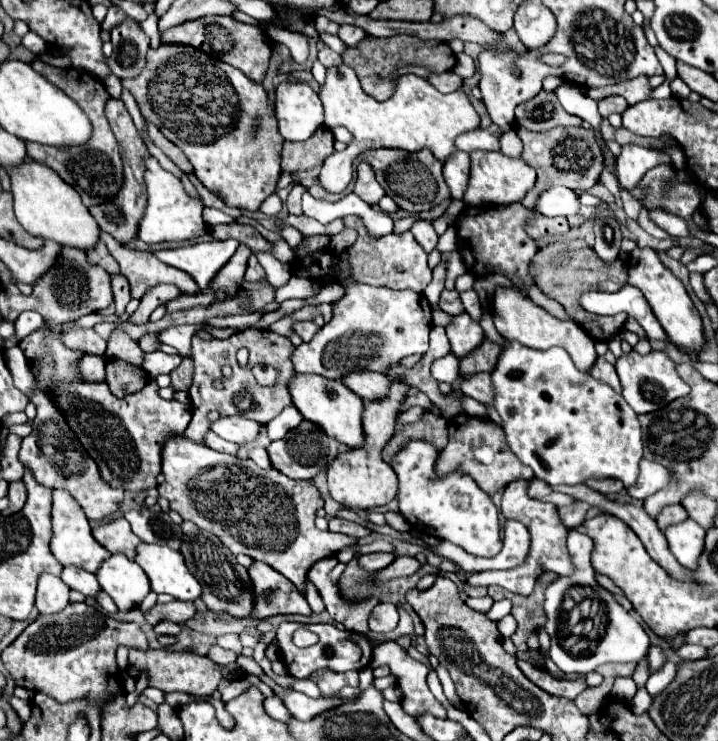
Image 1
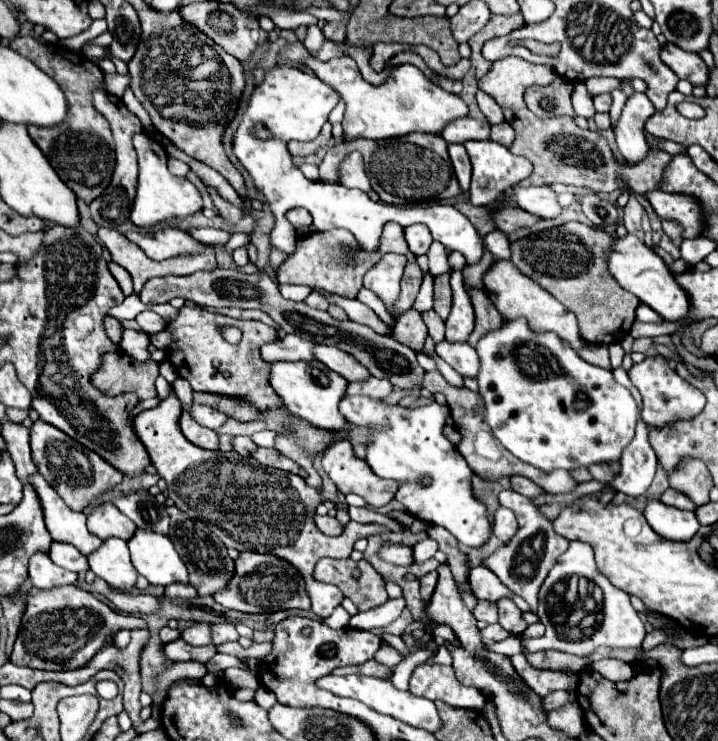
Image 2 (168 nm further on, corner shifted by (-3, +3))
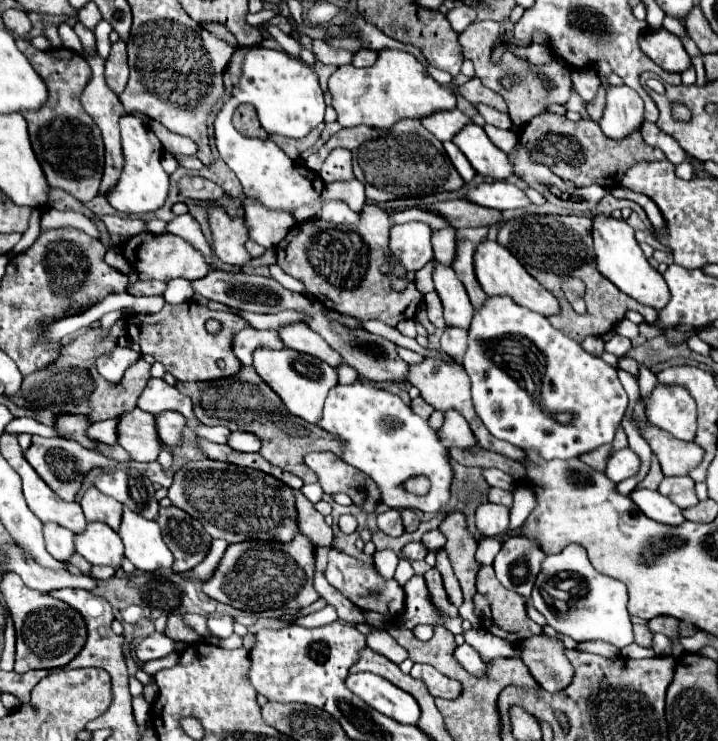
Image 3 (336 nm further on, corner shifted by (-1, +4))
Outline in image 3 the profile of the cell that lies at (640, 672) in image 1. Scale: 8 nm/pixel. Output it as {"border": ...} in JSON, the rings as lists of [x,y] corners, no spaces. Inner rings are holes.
{"border":[[[633,625],[633,635],[635,635],[635,643],[643,647],[651,647],[653,633],[647,629],[647,625]]]}

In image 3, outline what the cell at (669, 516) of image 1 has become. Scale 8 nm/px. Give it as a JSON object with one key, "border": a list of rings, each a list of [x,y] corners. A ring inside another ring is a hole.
{"border":[[[689,475],[665,477],[659,485],[659,493],[669,497],[681,509],[693,507],[699,501],[699,499],[695,499],[695,483]]]}

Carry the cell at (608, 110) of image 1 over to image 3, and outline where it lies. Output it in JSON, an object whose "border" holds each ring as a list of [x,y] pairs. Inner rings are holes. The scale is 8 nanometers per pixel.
{"border":[[[587,67],[587,69],[573,69],[571,71],[571,81],[573,81],[573,91],[583,99],[583,101],[593,101],[599,83],[597,69]]]}

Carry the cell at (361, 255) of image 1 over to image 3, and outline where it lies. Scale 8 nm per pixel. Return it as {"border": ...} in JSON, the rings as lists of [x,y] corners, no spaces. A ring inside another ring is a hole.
{"border":[[[375,203],[363,205],[359,225],[331,225],[323,219],[303,221],[287,233],[283,245],[277,245],[277,263],[287,275],[303,281],[309,293],[313,293],[327,309],[335,309],[363,321],[377,319],[395,327],[399,321],[415,317],[423,295],[413,283],[407,285],[405,293],[391,289],[391,279],[405,275],[403,267],[397,269],[397,275],[379,273],[379,265],[385,261],[385,253],[389,249],[389,229],[391,219],[387,217],[387,211]]]}

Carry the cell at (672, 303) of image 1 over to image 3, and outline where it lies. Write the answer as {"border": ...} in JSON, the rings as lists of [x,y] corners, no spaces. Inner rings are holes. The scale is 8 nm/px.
{"border":[[[595,215],[593,217],[593,247],[595,247],[595,259],[597,259],[597,269],[611,281],[615,283],[623,293],[633,297],[635,301],[663,309],[669,301],[669,289],[667,283],[663,281],[663,275],[655,271],[649,261],[645,259],[641,247],[637,245],[633,237],[633,227],[623,221],[623,219],[613,219],[607,215]]]}

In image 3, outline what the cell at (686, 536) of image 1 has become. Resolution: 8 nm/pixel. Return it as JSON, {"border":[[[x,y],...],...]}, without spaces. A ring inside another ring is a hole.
{"border":[[[635,489],[629,497],[653,521],[659,521],[659,523],[665,523],[665,525],[681,525],[685,521],[683,515],[681,515],[681,509],[673,501],[663,497],[659,491]]]}

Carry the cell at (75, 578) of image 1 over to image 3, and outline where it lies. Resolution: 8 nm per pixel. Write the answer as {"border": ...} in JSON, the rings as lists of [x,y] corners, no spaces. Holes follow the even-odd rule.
{"border":[[[43,523],[43,537],[45,537],[47,551],[55,559],[67,561],[75,553],[73,533],[69,529],[63,529],[61,525],[55,525],[55,523]]]}

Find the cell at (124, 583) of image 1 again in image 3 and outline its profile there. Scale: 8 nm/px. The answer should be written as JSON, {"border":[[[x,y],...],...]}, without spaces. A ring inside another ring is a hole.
{"border":[[[101,521],[87,523],[85,531],[75,535],[75,551],[83,555],[91,565],[121,567],[125,557],[121,537]]]}

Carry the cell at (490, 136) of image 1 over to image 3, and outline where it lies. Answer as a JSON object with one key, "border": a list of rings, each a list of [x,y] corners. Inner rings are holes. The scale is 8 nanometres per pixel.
{"border":[[[451,109],[451,111],[439,111],[439,113],[431,113],[427,117],[419,119],[427,131],[431,131],[439,141],[451,141],[455,137],[455,133],[459,133],[471,119],[465,117],[459,109]]]}

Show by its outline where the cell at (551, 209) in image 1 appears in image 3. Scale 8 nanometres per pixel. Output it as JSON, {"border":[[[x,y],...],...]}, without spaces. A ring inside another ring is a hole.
{"border":[[[491,181],[491,183],[479,183],[475,187],[471,187],[465,195],[467,201],[481,205],[481,207],[489,207],[489,209],[519,209],[519,207],[527,207],[531,201],[527,199],[527,195],[507,183],[507,181]]]}

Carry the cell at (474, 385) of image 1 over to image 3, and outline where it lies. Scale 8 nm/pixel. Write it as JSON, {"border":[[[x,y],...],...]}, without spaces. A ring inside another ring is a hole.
{"border":[[[451,329],[451,357],[461,359],[467,349],[467,333],[463,329]]]}

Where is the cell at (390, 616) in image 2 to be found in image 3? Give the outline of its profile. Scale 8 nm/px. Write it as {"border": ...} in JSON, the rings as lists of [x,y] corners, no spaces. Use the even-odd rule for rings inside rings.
{"border":[[[401,557],[399,565],[397,565],[397,571],[395,571],[395,579],[399,581],[399,585],[405,585],[411,577],[413,577],[413,567],[411,567],[409,559]]]}

